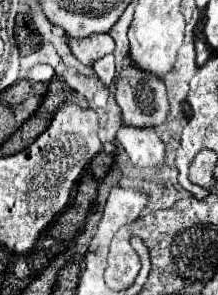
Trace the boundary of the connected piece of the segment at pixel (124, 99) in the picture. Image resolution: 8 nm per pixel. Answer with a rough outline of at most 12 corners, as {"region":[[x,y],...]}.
{"region":[[124,56],[116,102],[124,124],[156,126],[168,116],[164,80]]}

